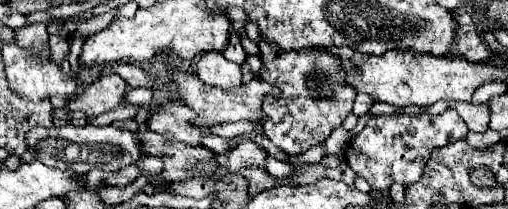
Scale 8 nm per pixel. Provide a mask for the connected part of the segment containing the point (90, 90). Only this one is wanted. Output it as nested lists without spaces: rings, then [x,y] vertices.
[[[116,74],[102,76],[80,92],[80,100],[68,102],[68,110],[70,112],[82,110],[88,116],[100,116],[104,112],[122,106],[126,92],[128,92],[128,84],[120,76]]]

